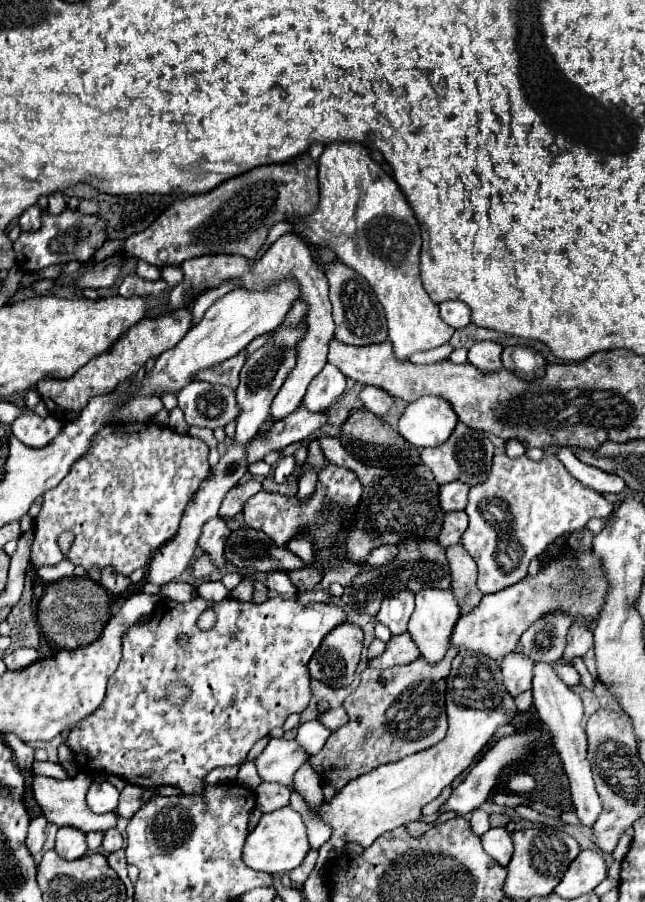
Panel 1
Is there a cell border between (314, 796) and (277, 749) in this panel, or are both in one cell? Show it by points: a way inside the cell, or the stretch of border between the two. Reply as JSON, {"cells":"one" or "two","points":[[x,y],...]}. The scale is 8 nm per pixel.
{"cells":"two","points":[[303,799],[293,785],[294,774],[300,769],[300,766],[305,765],[309,761]]}

